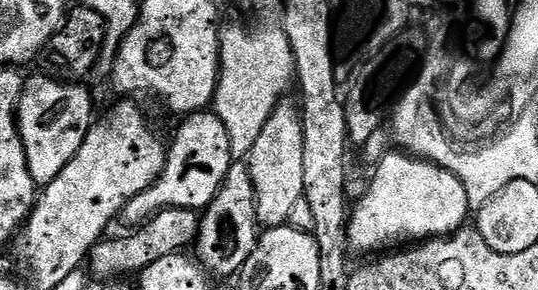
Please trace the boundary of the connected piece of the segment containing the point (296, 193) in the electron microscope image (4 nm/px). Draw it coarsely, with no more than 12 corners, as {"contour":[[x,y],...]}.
{"contour":[[275,104],[248,154],[259,226],[304,200],[297,104]]}

